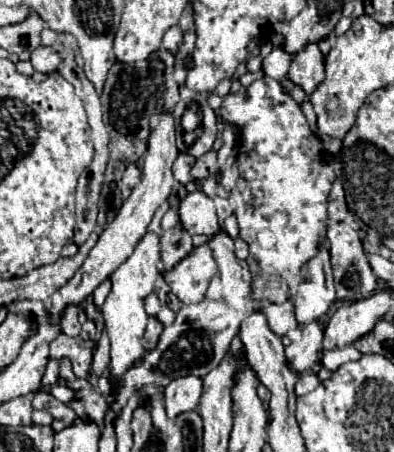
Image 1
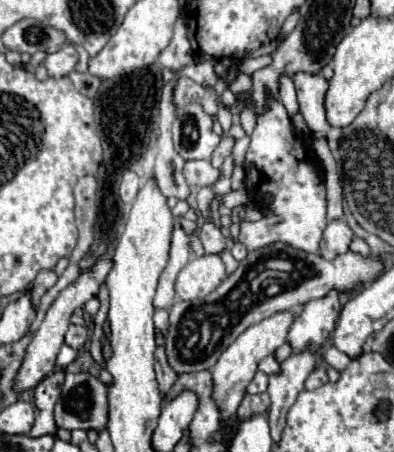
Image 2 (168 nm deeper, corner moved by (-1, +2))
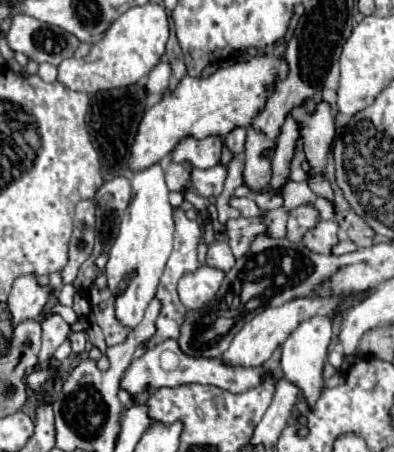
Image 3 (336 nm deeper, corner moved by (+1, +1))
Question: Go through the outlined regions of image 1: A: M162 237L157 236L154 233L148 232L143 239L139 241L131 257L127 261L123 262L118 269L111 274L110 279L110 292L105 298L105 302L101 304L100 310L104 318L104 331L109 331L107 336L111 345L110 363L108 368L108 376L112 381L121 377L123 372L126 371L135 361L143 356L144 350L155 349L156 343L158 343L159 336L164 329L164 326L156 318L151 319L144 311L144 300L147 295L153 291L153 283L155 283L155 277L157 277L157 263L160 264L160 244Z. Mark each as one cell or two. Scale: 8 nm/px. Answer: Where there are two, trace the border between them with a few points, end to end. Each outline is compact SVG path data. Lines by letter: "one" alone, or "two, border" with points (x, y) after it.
A: two, border (149, 317), (141, 337), (144, 349)

